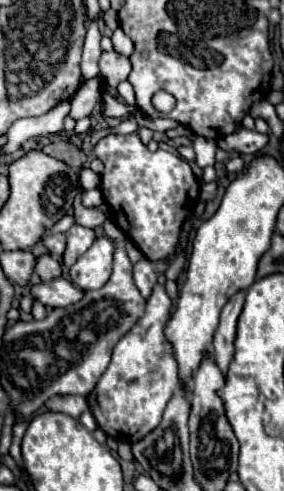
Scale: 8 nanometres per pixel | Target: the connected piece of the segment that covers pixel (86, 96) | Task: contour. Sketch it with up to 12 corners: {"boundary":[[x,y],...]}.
{"boundary":[[100,77],[90,79],[72,97],[70,117],[88,117],[100,99]]}

